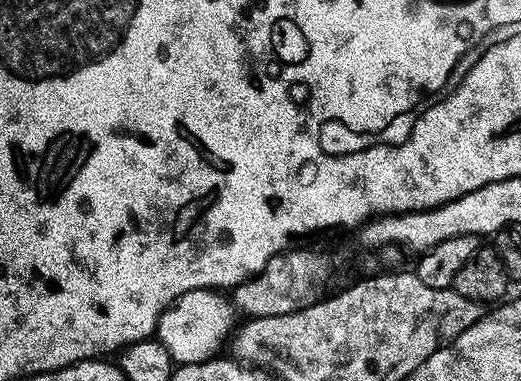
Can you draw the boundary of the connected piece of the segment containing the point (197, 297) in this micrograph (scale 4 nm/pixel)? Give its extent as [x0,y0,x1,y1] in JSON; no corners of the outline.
[154,289,238,365]

